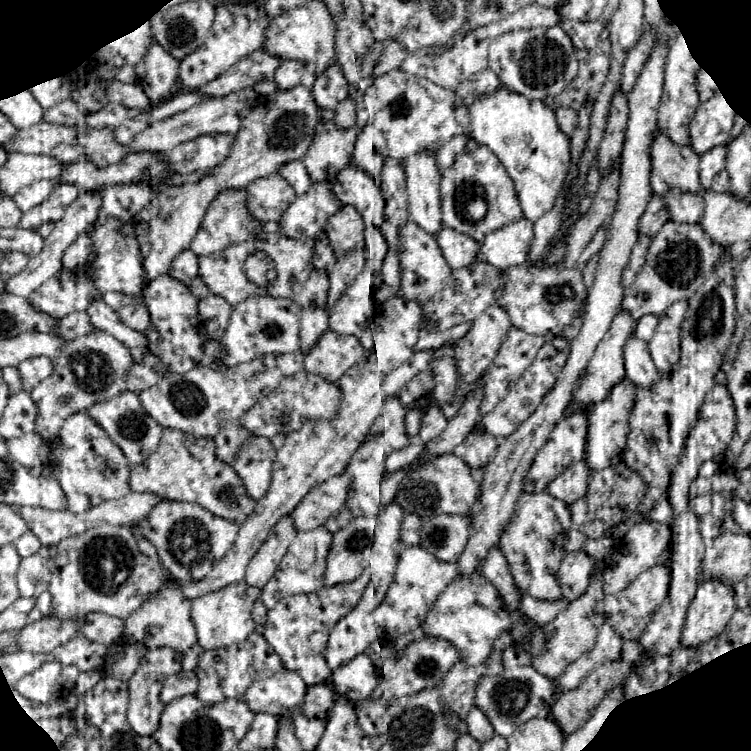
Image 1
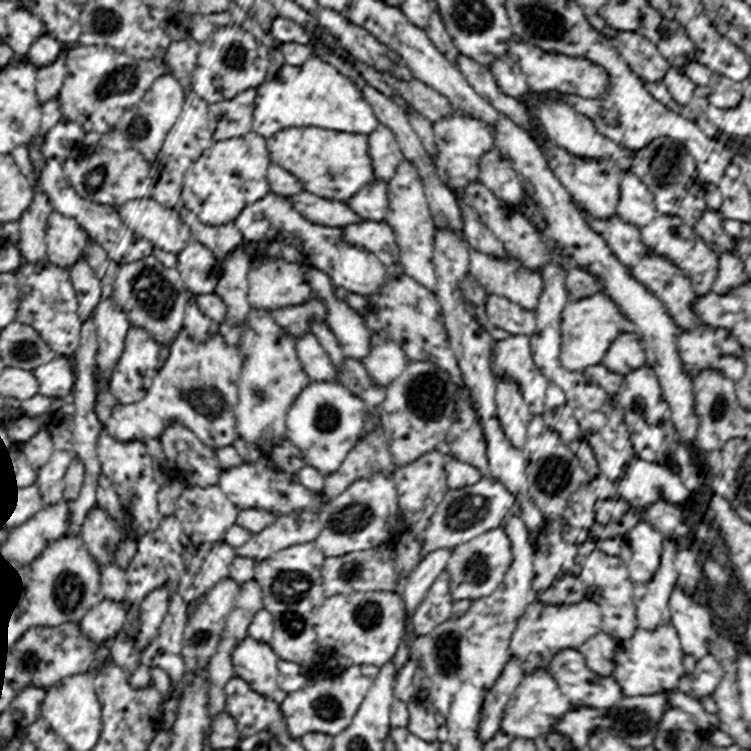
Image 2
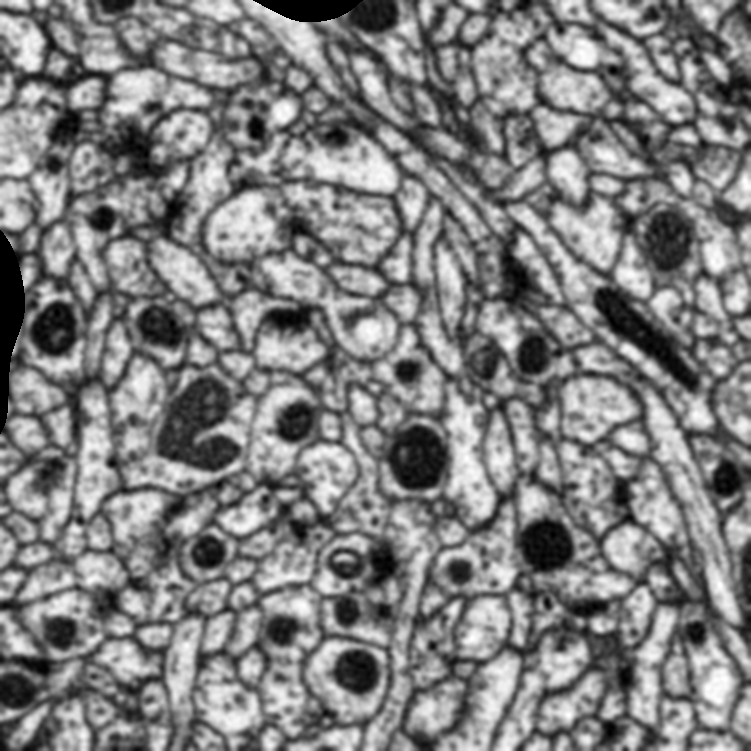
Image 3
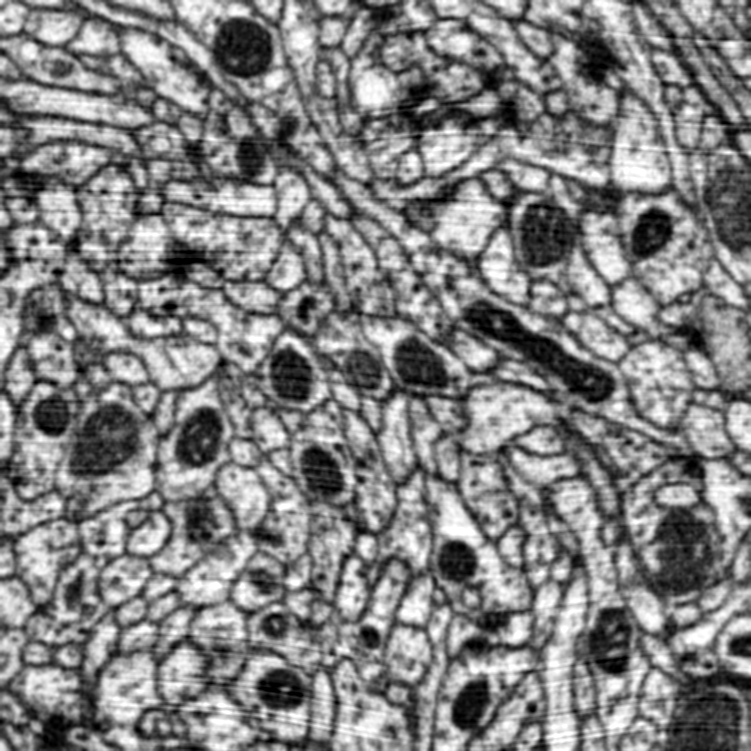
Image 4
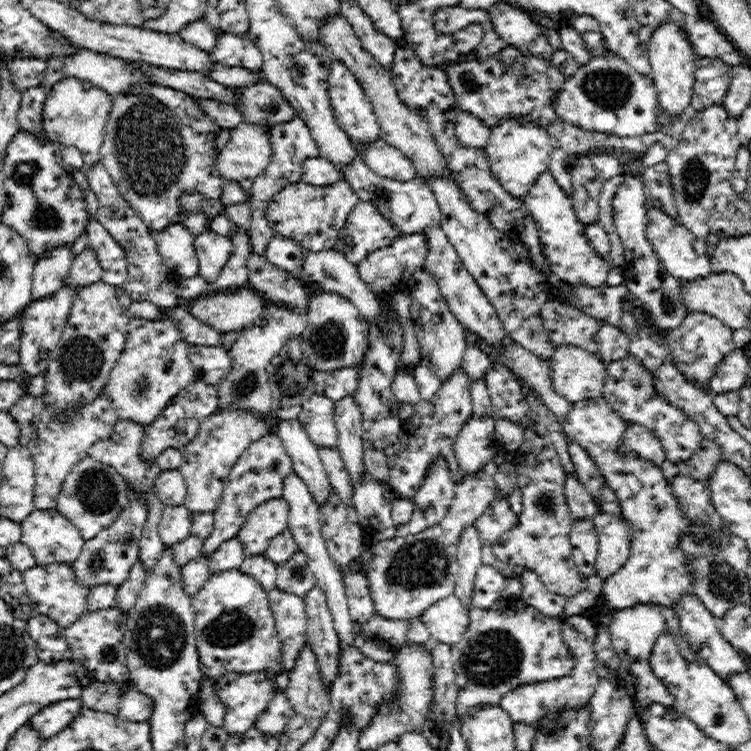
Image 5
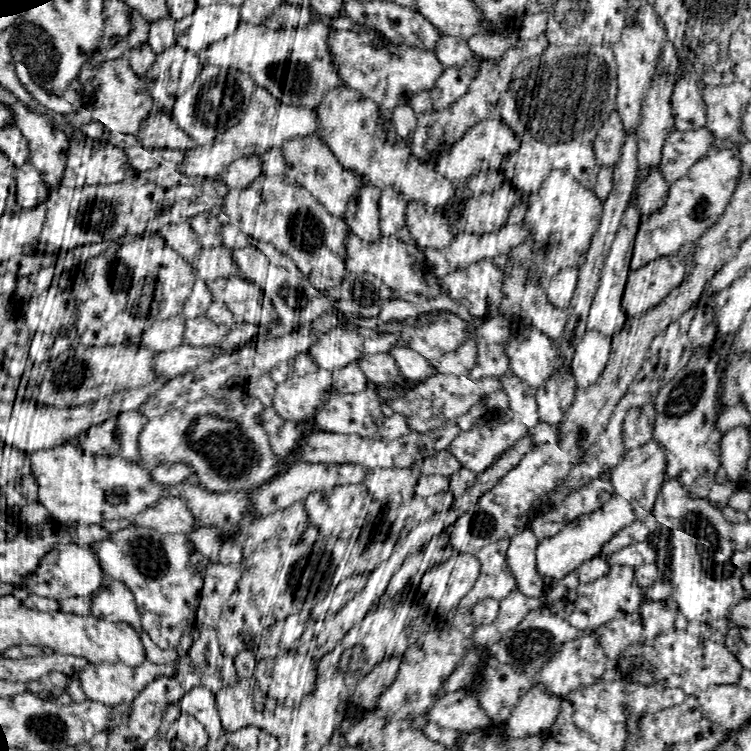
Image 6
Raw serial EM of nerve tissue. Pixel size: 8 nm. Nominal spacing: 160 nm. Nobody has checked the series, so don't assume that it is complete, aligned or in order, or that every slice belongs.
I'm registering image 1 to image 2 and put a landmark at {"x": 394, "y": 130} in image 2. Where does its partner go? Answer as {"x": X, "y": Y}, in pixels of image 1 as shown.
{"x": 543, "y": 242}

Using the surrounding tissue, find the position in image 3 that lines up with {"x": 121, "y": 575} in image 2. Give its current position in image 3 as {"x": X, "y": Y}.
{"x": 114, "y": 620}

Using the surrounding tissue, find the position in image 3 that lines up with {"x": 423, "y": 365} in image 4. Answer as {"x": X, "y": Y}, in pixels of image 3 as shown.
{"x": 539, "y": 358}

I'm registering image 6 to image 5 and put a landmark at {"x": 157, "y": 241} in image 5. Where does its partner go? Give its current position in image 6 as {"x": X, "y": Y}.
{"x": 477, "y": 126}

